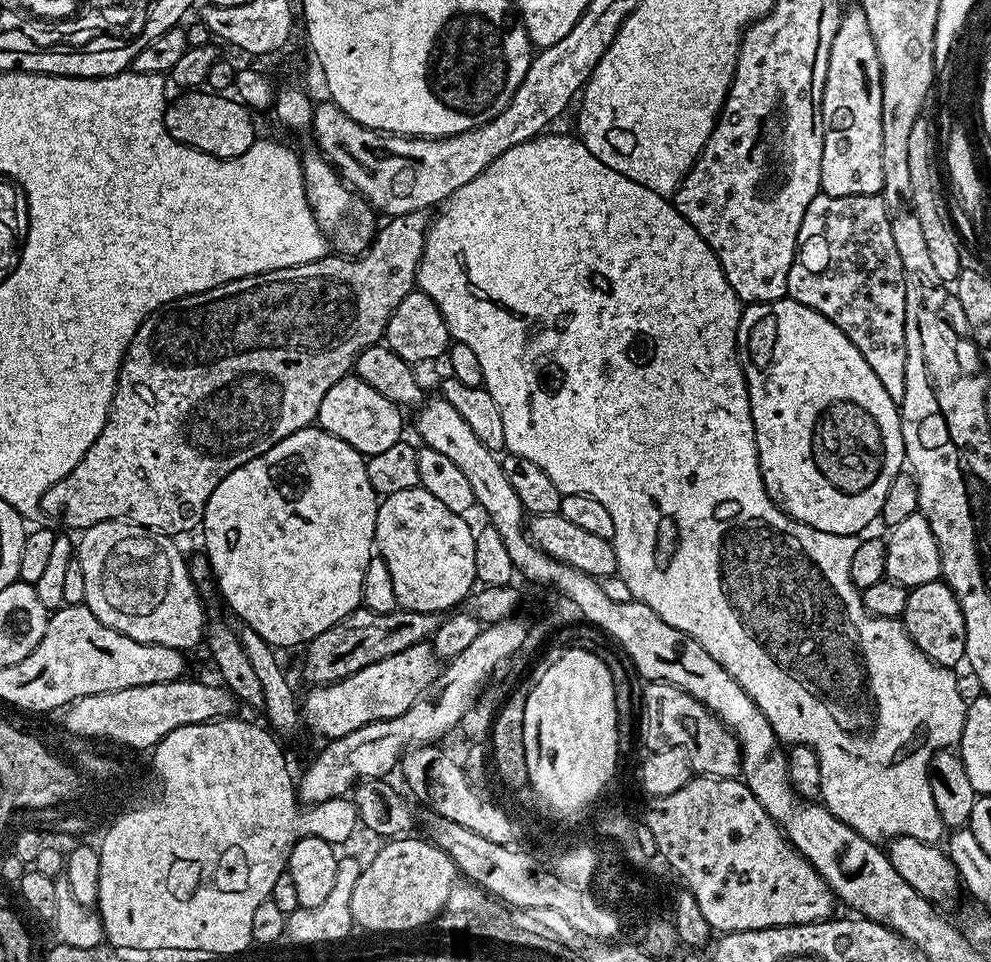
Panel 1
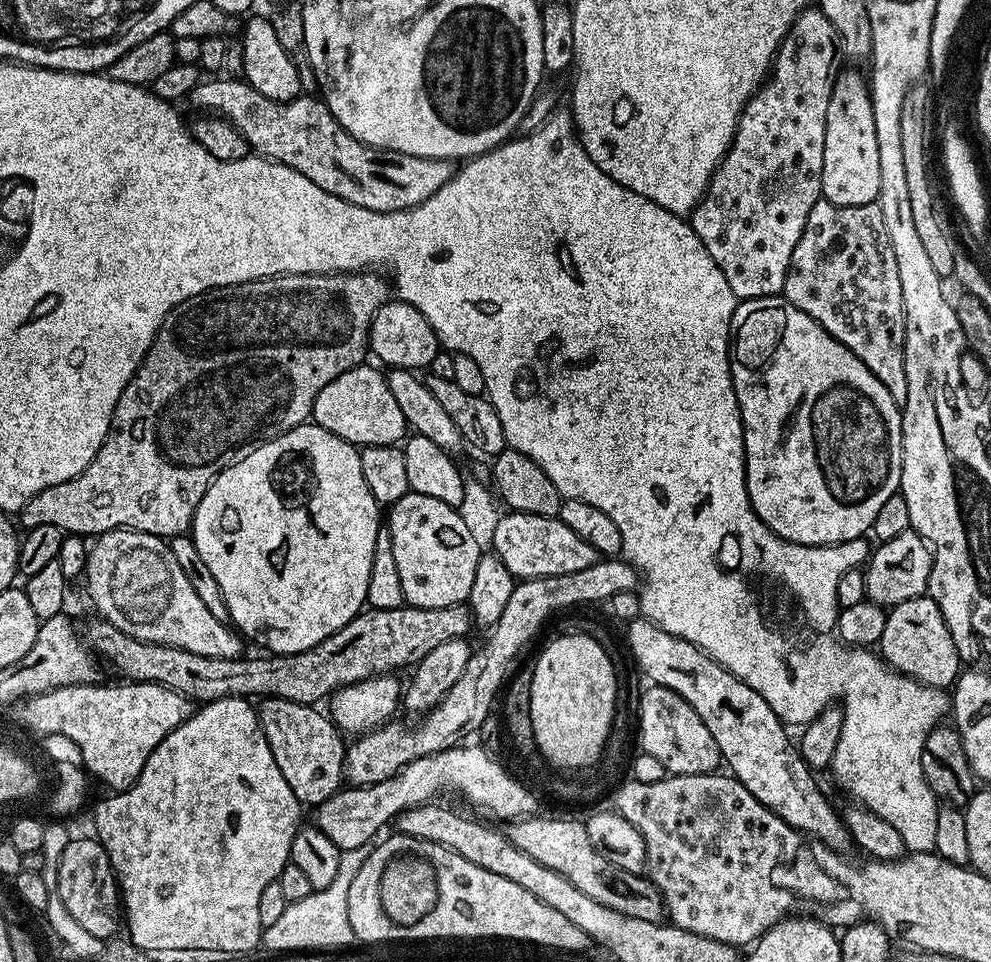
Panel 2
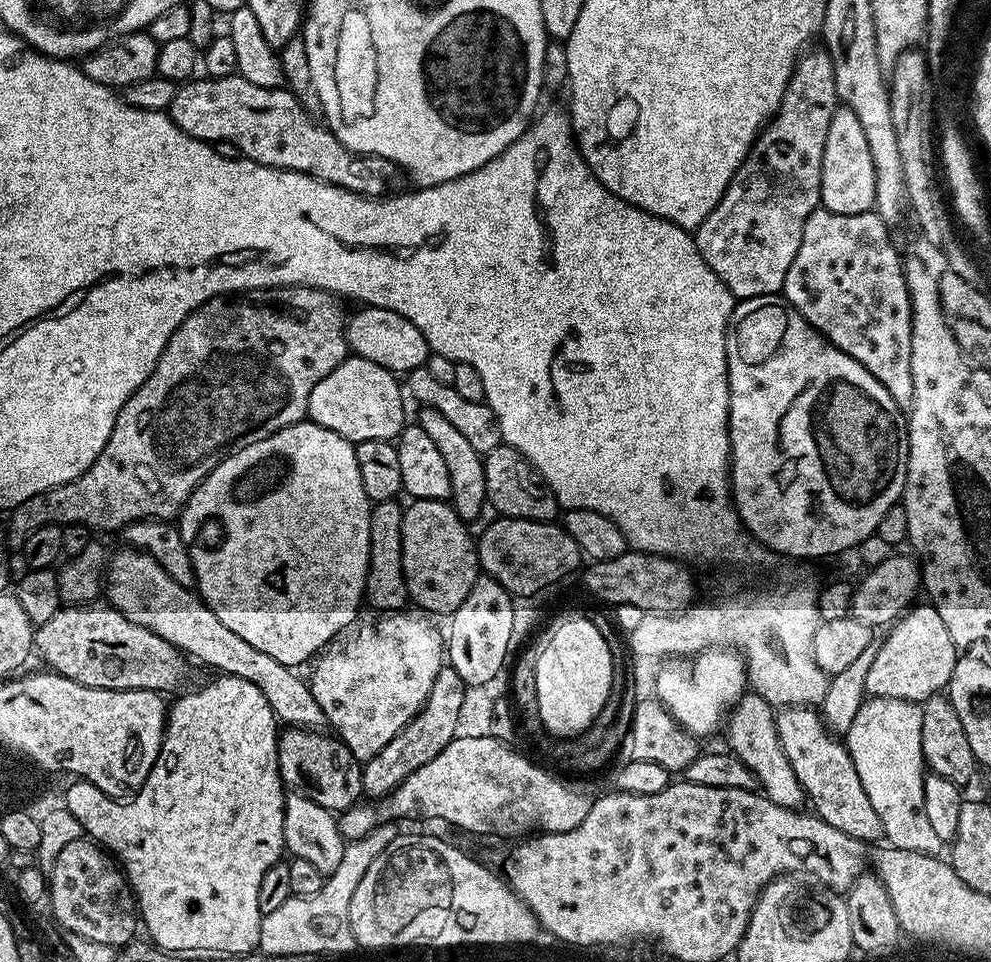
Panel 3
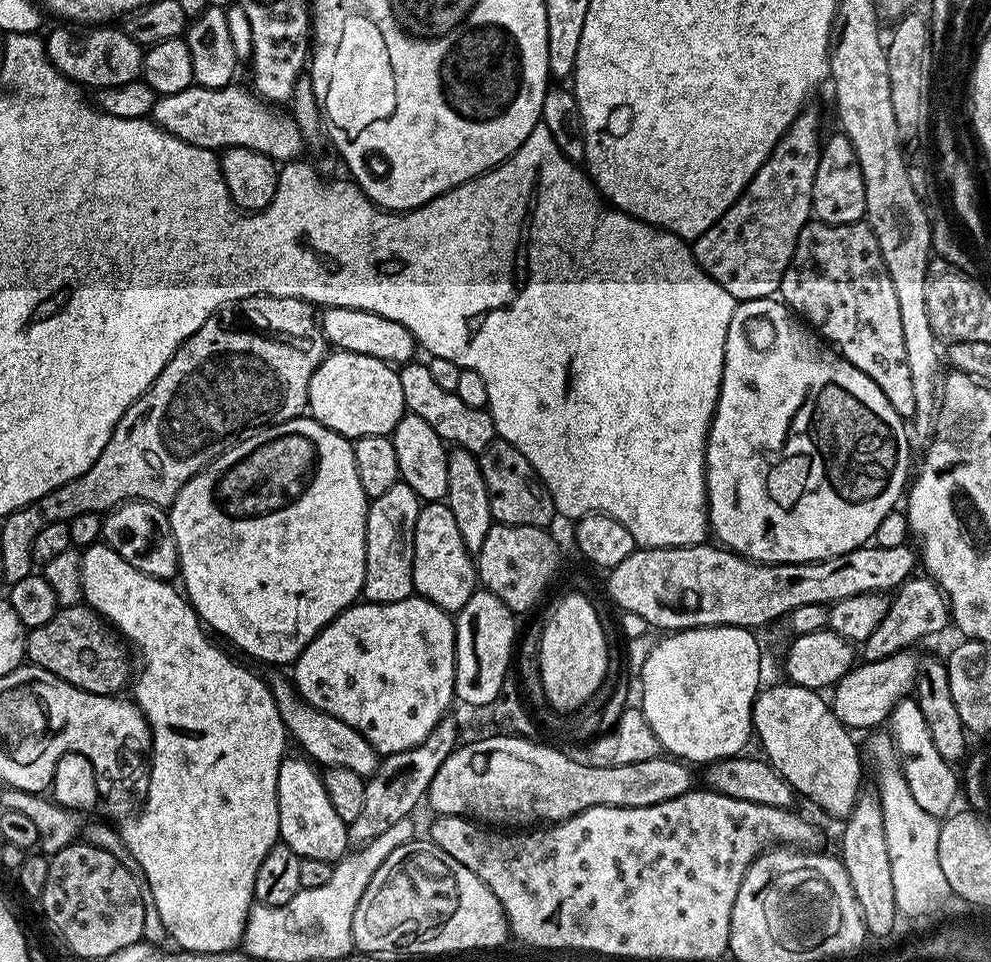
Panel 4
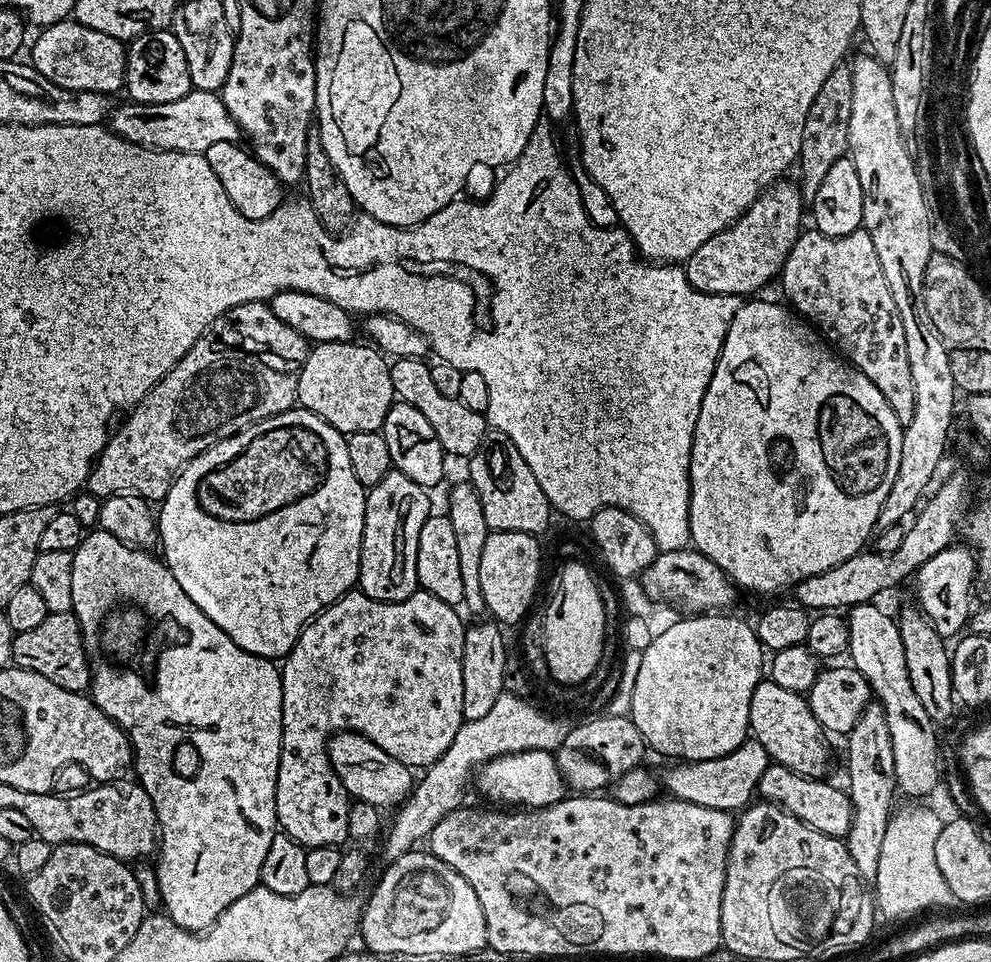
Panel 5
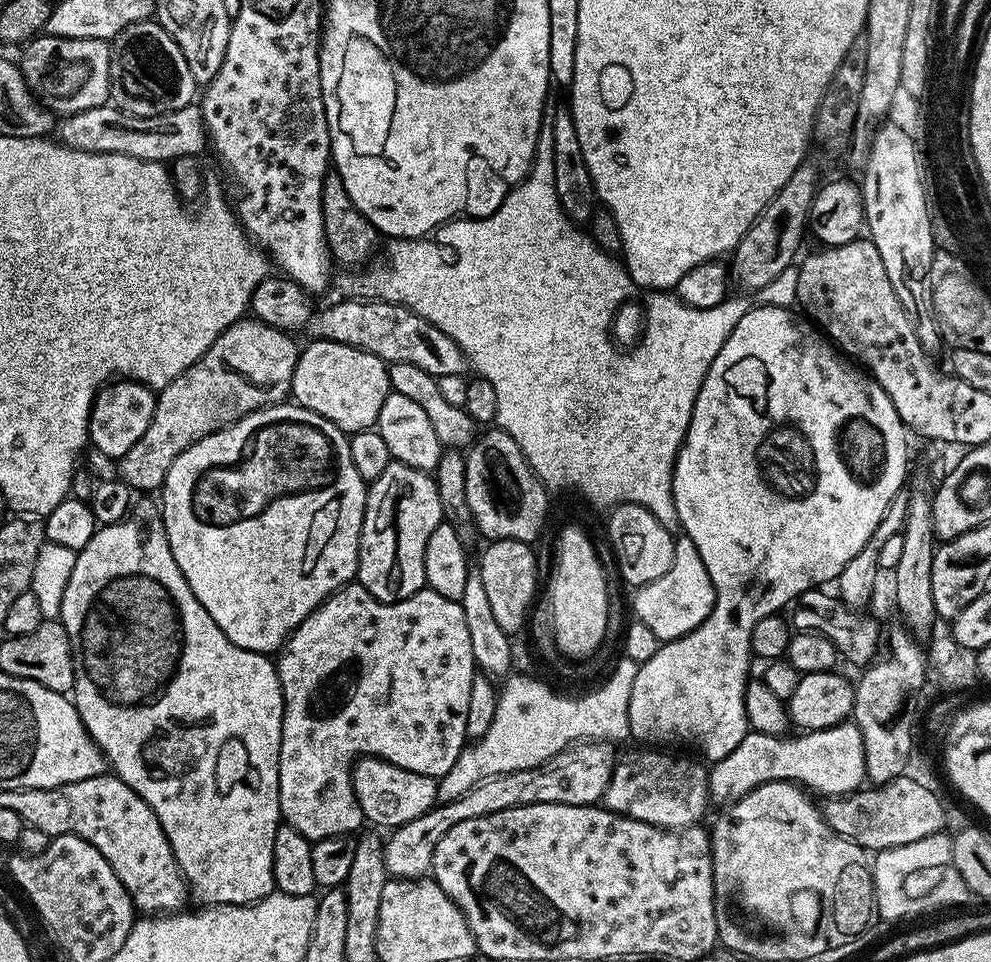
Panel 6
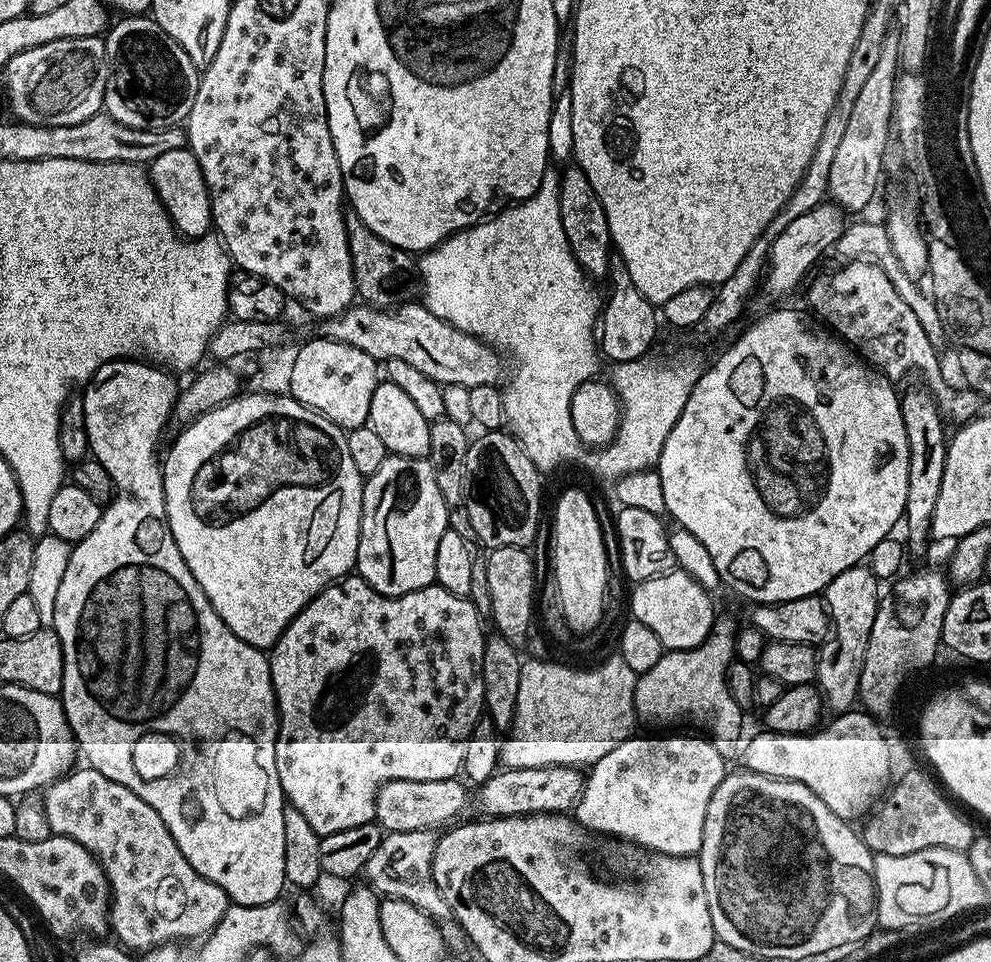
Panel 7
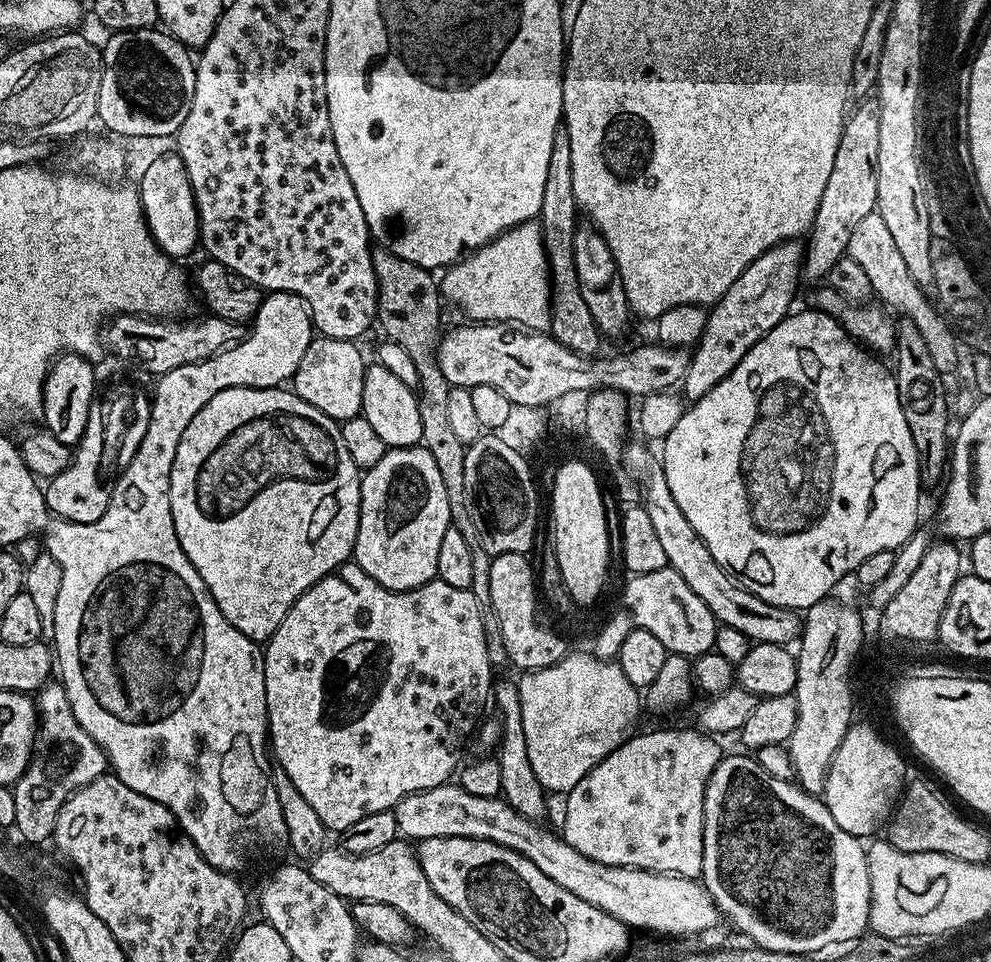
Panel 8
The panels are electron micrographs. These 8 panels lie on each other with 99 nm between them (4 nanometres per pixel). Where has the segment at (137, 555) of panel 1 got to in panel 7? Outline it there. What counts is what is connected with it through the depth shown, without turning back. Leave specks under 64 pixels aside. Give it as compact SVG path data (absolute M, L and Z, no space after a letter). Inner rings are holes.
M456 778L434 782L386 781L376 792L375 823L379 824L385 833L423 828L436 830L439 829L439 824L451 825L457 819L455 816L463 810L464 803L467 800L469 803L470 800L470 792L467 792L458 781Z

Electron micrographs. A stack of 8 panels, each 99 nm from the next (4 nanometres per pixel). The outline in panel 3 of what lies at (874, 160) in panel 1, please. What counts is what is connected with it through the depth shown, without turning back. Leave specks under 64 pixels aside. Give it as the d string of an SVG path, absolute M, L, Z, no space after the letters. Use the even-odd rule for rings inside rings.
M837 107L834 118L830 118L830 130L826 130L826 150L822 154L822 178L820 179L820 202L834 214L862 214L871 212L876 206L876 171L870 158L870 146L866 143L866 134L862 131L862 122L854 110Z

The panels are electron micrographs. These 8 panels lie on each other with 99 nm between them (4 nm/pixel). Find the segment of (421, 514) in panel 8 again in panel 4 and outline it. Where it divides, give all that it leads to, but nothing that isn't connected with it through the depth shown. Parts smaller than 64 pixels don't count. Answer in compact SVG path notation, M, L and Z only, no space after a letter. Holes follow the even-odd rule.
M403 482L390 486L382 498L368 505L366 522L366 574L364 575L365 601L373 604L402 602L413 595L412 567L414 566L414 526L422 501L409 484Z

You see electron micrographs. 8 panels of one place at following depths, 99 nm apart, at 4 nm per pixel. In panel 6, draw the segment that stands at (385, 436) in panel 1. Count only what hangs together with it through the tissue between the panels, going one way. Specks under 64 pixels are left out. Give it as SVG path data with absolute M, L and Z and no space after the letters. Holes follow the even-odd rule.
M333 340L311 341L308 349L301 351L296 358L296 369L292 371L291 399L300 407L334 422L345 434L361 432L372 428L378 414L382 410L382 402L386 402L389 394L388 364L379 360L374 354L366 354L366 350L358 350L354 346L346 346Z

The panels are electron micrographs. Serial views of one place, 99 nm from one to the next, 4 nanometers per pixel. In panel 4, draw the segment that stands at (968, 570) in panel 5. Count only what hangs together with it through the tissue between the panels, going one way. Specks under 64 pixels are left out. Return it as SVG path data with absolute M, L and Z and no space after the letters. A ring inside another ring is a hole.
M924 574L913 575L895 589L894 595L889 599L888 609L882 622L878 622L874 634L870 634L870 638L863 641L863 659L865 661L881 660L887 656L893 656L896 652L902 652L909 646L914 646L912 644L918 640L938 635L944 627L949 627L949 624L948 597L940 591L935 580Z

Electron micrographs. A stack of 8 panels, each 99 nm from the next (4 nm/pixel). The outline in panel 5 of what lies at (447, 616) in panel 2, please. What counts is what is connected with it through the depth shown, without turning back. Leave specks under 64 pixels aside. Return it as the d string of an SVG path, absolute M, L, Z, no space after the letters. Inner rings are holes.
M71 611L49 612L42 623L34 626L34 630L15 633L12 638L12 664L34 674L42 674L42 678L50 678L50 682L54 682L54 686L62 686L62 690L84 694L92 683L90 657L84 649L80 624Z

